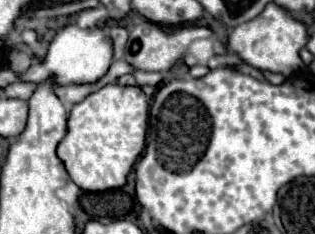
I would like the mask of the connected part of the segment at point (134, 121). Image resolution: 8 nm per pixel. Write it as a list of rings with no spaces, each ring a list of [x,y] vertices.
[[[105,85],[73,105],[67,119],[67,135],[57,147],[69,177],[83,191],[109,191],[125,185],[127,175],[145,147],[149,105],[139,87]]]

